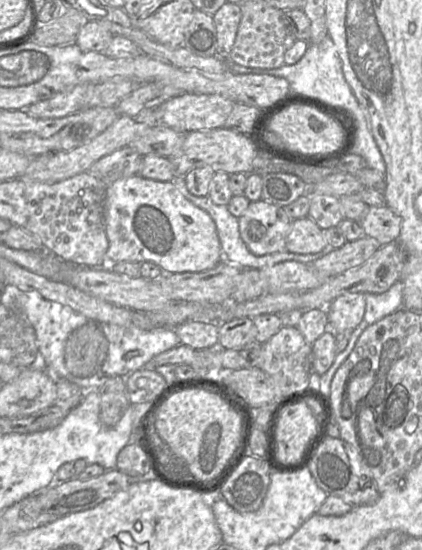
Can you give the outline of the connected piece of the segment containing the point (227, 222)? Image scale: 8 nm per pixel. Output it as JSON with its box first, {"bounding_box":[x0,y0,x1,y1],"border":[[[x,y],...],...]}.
{"bounding_box":[172,177,325,269],"border":[[[175,177],[172,180],[172,182],[186,199],[192,202],[195,206],[206,211],[213,219],[216,225],[218,238],[222,247],[223,259],[231,264],[234,264],[242,268],[263,269],[263,268],[270,268],[278,263],[285,261],[297,261],[301,263],[312,264],[312,262],[322,258],[325,255],[325,252],[319,252],[315,254],[295,254],[288,251],[283,251],[263,256],[256,256],[249,251],[249,249],[243,242],[239,232],[238,218],[233,216],[229,212],[227,206],[215,204],[208,196],[199,197],[190,193],[189,190],[187,189],[184,177]]]}

